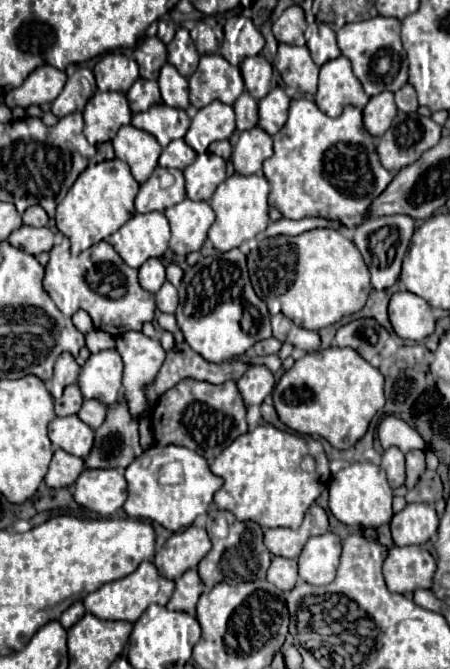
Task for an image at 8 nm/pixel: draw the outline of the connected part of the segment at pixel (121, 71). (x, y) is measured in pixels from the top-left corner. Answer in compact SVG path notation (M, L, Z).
M107 53L93 67L93 73L99 91L127 93L129 87L135 83L135 79L139 79L139 67L135 59L129 59L123 53Z

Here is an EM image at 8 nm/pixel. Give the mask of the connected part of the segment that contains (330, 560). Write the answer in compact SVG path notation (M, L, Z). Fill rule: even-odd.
M335 533L311 537L299 555L299 575L311 585L327 585L335 579L341 557L341 539Z

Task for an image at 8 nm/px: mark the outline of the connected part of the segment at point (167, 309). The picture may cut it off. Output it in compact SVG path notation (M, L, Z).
M167 281L163 287L157 291L157 309L163 313L175 313L177 309L177 289Z

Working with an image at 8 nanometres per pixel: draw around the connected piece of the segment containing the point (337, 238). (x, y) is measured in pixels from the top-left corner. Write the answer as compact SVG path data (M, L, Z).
M321 227L293 237L291 243L297 253L297 275L289 289L281 295L281 312L291 321L315 331L337 323L345 315L357 313L365 305L373 289L369 269L359 255L359 249L345 233L333 227Z

